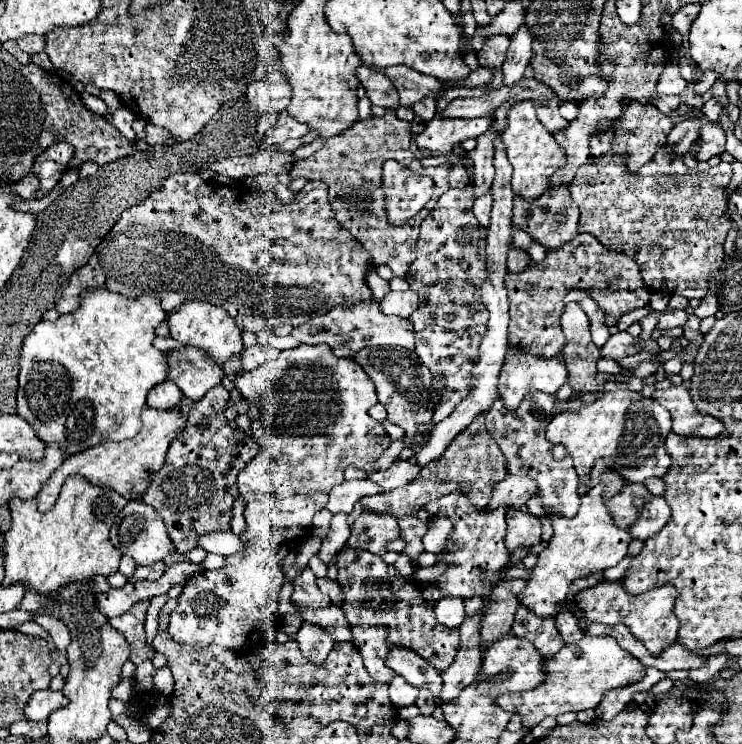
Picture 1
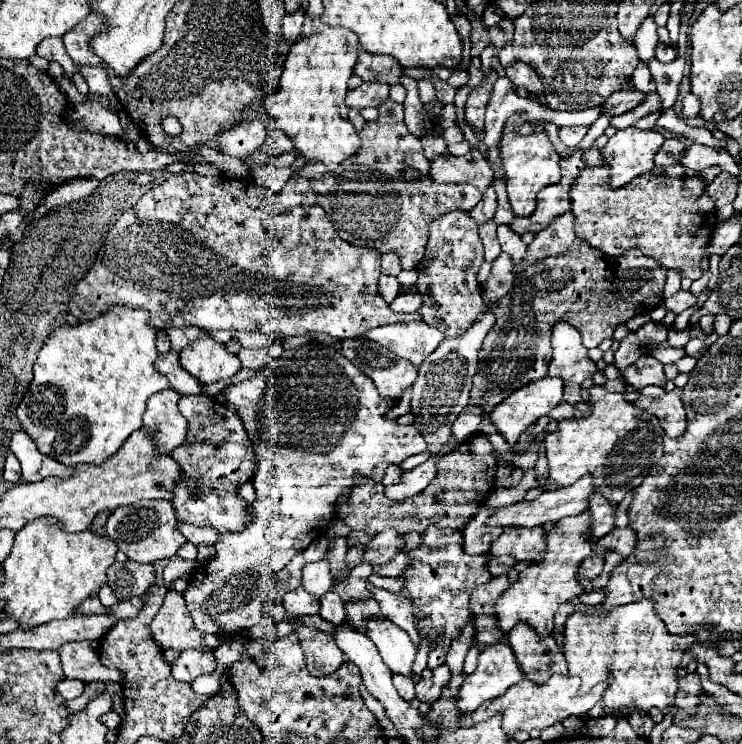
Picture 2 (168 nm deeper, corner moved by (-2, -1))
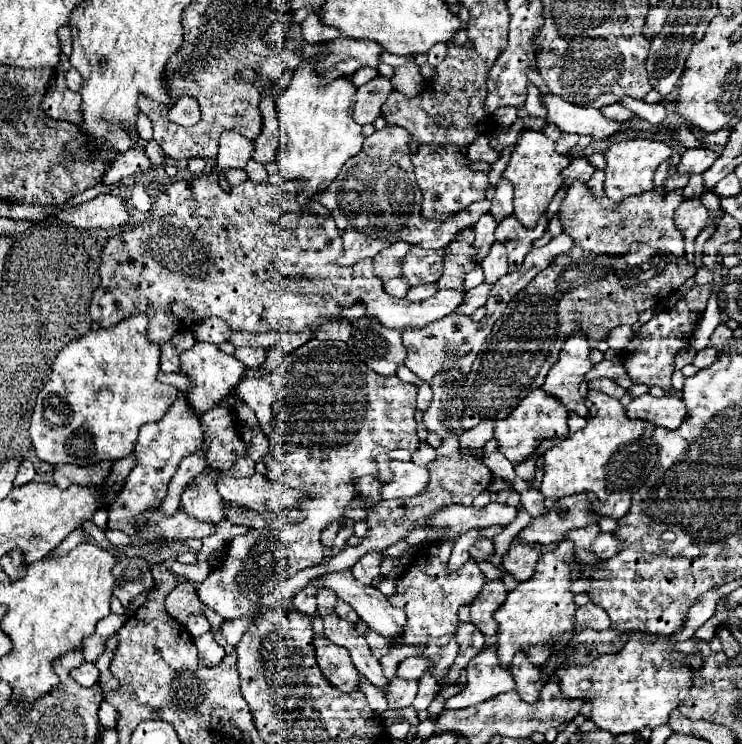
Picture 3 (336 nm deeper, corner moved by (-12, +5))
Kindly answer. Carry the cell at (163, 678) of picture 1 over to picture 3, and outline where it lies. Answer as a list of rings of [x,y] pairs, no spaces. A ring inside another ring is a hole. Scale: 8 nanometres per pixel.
[[[210,632],[198,636],[198,638],[194,640],[194,644],[196,644],[196,648],[198,648],[200,666],[204,666],[204,668],[216,668],[216,666],[222,662],[222,658],[226,656],[224,648],[216,644],[216,640],[214,640],[214,636],[212,636]]]

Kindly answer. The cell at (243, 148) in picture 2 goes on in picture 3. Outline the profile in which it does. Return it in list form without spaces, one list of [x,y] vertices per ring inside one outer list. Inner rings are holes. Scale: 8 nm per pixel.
[[[226,130],[220,136],[220,150],[216,156],[216,164],[224,170],[228,168],[244,168],[246,162],[252,158],[252,146],[254,142],[248,138],[242,138],[242,134],[234,130]]]

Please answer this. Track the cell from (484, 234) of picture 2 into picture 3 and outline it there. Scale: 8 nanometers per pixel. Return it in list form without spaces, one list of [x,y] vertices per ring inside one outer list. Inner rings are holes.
[[[494,242],[490,246],[490,252],[488,256],[480,262],[482,270],[484,270],[484,276],[486,276],[486,282],[494,284],[496,280],[500,280],[506,272],[508,272],[508,262],[506,262],[506,254],[504,254],[504,248],[500,246],[500,242]]]

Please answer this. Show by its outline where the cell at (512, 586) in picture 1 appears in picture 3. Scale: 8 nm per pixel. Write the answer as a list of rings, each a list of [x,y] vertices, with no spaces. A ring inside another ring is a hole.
[[[480,590],[480,594],[474,598],[474,602],[470,604],[472,612],[472,624],[484,634],[484,636],[494,636],[496,634],[496,620],[492,618],[492,614],[498,610],[498,606],[502,604],[502,598],[496,592],[484,592]],[[484,596],[490,596],[488,600],[484,600]],[[494,596],[494,598],[492,598]],[[498,598],[498,600],[496,600]]]

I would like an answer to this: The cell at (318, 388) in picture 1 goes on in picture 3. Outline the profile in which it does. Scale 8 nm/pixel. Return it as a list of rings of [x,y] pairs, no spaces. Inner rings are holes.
[[[310,340],[298,350],[286,354],[284,362],[258,378],[244,376],[238,386],[236,394],[242,402],[246,402],[266,434],[272,442],[272,450],[264,456],[264,464],[268,470],[268,480],[288,486],[292,490],[304,492],[306,498],[300,502],[298,510],[302,512],[304,520],[292,522],[282,526],[280,530],[280,550],[272,550],[272,542],[258,542],[260,532],[256,528],[250,528],[246,534],[236,536],[224,554],[224,566],[220,570],[212,570],[210,576],[198,586],[198,598],[204,606],[220,614],[224,620],[234,618],[252,618],[256,614],[256,602],[260,596],[270,594],[276,584],[284,582],[298,570],[310,568],[314,564],[320,564],[324,560],[324,546],[320,542],[320,536],[324,528],[338,520],[344,514],[344,508],[354,500],[354,482],[360,476],[376,476],[378,474],[378,462],[376,456],[380,452],[392,452],[398,448],[404,448],[408,452],[416,452],[420,448],[418,432],[416,432],[416,394],[418,386],[402,382],[398,376],[382,378],[380,374],[368,370],[368,366],[358,364],[350,354],[344,342],[322,342],[322,340]],[[322,410],[358,410],[368,412],[368,418],[362,420],[326,420],[322,418]]]

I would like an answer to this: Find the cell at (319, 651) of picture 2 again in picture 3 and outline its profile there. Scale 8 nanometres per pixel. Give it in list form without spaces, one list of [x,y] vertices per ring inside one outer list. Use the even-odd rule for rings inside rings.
[[[314,636],[316,662],[330,684],[340,688],[342,692],[354,692],[358,688],[358,672],[352,666],[348,650],[328,642],[328,638]]]

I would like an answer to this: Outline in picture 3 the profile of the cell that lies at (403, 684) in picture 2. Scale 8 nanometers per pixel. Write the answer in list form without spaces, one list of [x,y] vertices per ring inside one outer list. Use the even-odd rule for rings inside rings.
[[[392,678],[390,680],[390,688],[388,688],[388,702],[392,704],[392,708],[400,706],[400,708],[408,708],[412,706],[414,698],[416,698],[416,680],[404,680],[404,678]]]

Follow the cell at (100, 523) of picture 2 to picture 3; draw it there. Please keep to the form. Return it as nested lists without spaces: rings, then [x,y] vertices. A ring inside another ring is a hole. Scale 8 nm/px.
[[[180,394],[176,398],[176,402],[172,402],[172,406],[168,408],[168,414],[164,414],[164,418],[160,422],[142,426],[136,448],[134,448],[138,462],[136,462],[134,470],[130,472],[126,484],[122,486],[120,494],[116,496],[116,500],[108,506],[108,528],[120,530],[128,536],[136,534],[138,514],[146,508],[160,506],[160,502],[166,498],[168,482],[176,474],[182,458],[194,454],[202,446],[202,440],[204,440],[204,432],[200,428],[196,410],[190,408],[188,398],[184,394]]]

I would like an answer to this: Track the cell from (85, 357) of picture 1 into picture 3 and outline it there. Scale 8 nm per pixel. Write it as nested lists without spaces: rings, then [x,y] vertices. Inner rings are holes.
[[[134,314],[120,320],[116,326],[92,330],[78,340],[72,340],[58,352],[48,380],[38,394],[30,426],[34,450],[44,462],[88,466],[98,460],[124,458],[134,450],[140,426],[156,422],[166,414],[170,404],[176,400],[178,390],[170,384],[162,384],[156,380],[160,372],[158,362],[162,354],[162,344],[150,342],[146,336],[148,318],[144,314]]]

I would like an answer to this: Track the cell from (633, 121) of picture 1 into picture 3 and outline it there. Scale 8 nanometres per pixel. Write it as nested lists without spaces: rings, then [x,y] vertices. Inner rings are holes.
[[[626,138],[612,142],[612,146],[606,150],[606,180],[604,180],[604,194],[612,198],[614,202],[620,202],[622,198],[630,194],[642,194],[646,190],[654,188],[654,174],[660,162],[670,158],[674,148],[664,140],[650,140],[650,138]]]

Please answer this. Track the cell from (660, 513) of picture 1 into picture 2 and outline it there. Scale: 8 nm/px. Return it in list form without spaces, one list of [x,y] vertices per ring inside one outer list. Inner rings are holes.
[[[628,526],[614,528],[610,534],[606,534],[604,538],[598,540],[598,546],[610,548],[612,552],[618,552],[622,558],[626,558],[634,550],[634,532],[630,532]]]

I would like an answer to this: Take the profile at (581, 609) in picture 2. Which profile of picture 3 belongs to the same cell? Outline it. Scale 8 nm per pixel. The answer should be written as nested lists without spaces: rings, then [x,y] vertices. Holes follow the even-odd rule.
[[[588,602],[586,606],[580,606],[576,610],[576,628],[578,630],[582,630],[582,628],[606,630],[606,628],[610,628],[610,618],[600,606]]]

